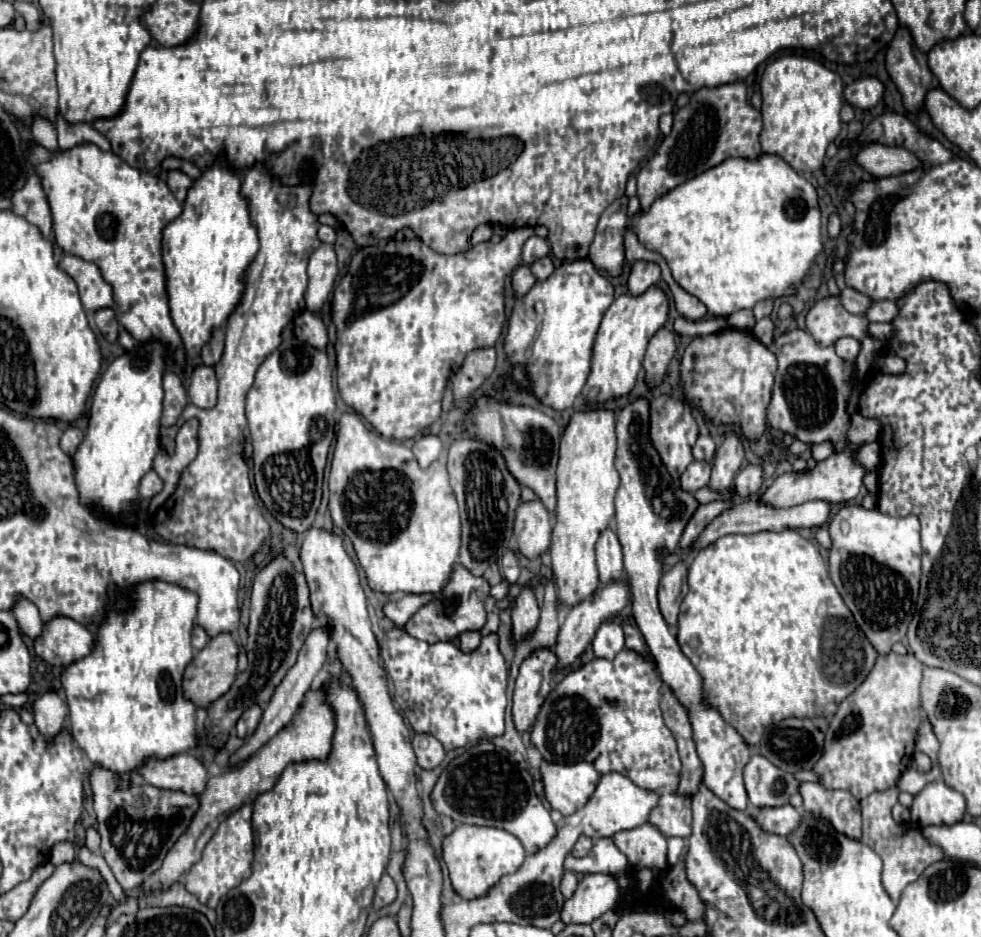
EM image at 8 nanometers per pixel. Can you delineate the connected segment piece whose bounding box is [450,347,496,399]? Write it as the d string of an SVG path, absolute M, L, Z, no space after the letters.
M494 347L470 351L466 355L464 363L460 365L460 369L450 377L454 397L456 399L468 399L474 393L474 389L478 389L484 383L486 373L494 371L494 365L496 365Z

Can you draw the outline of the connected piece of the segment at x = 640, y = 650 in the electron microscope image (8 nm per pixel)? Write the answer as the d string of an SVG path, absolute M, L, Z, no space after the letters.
M624 625L624 635L626 635L626 647L636 651L638 655L642 657L648 657L648 649L646 649L646 643L638 631L636 625Z

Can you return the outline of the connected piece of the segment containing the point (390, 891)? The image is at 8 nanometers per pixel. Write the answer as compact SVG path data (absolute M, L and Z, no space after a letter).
M382 875L380 883L376 885L376 895L374 895L374 905L372 907L378 911L378 909L390 905L394 899L396 899L396 885L394 885L392 877Z

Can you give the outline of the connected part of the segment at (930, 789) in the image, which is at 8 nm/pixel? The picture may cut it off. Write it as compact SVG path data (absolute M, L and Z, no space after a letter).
M942 779L928 783L918 795L914 795L914 803L910 807L914 827L958 823L964 811L964 797L952 787L948 787Z

